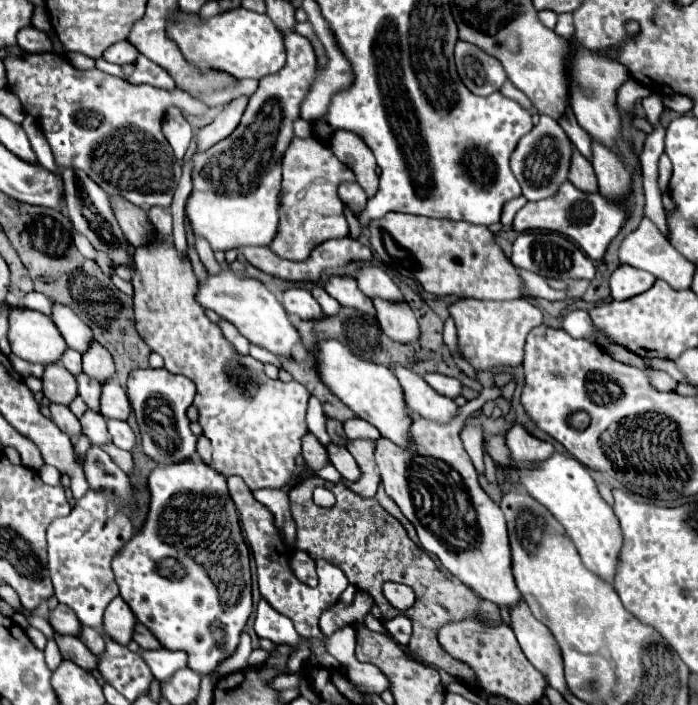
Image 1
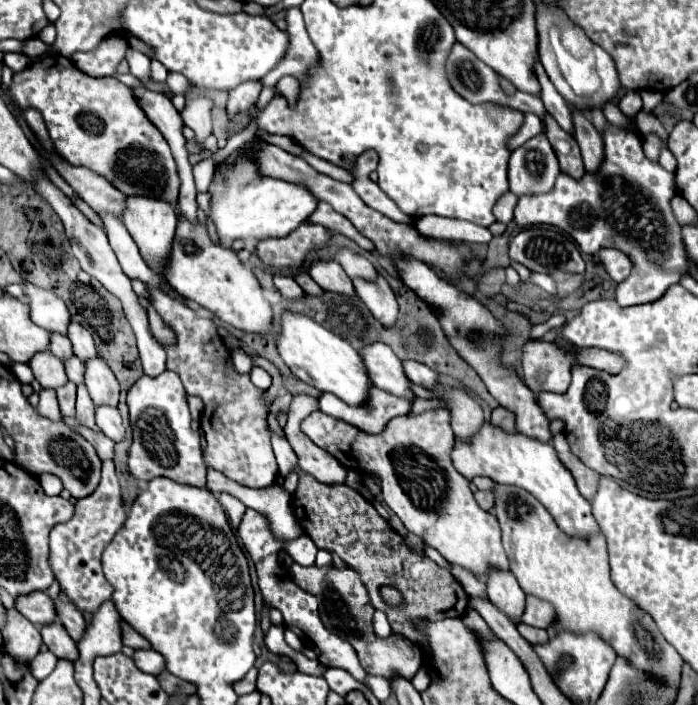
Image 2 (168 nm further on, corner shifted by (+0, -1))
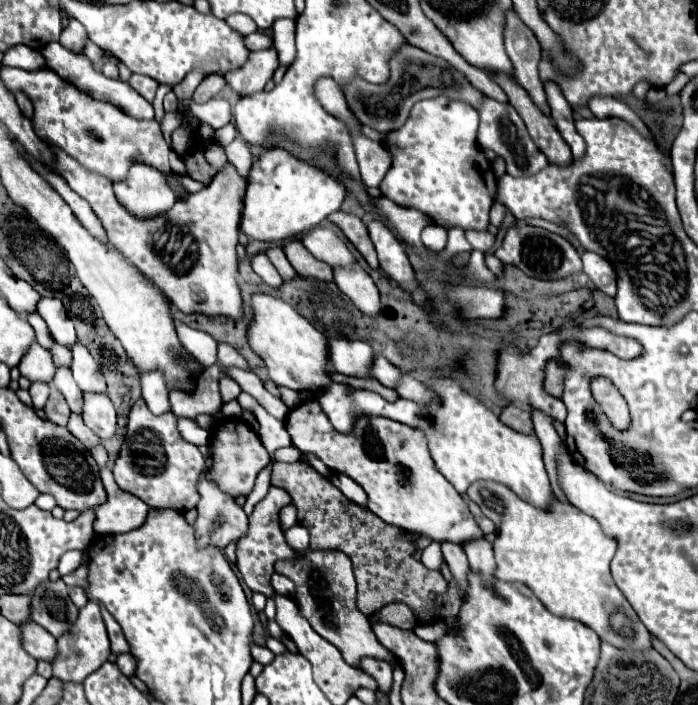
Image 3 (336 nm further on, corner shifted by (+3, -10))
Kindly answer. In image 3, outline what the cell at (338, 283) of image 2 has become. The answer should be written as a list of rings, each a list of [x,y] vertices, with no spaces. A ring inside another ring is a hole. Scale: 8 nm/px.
[[[294,240],[288,242],[284,248],[286,258],[290,260],[290,264],[294,266],[294,270],[300,276],[310,276],[310,278],[318,278],[318,280],[332,280],[332,268],[320,260],[316,260],[302,242]]]

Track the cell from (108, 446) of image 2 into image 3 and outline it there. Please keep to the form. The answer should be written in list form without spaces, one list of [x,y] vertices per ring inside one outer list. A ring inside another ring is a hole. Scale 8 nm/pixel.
[[[70,414],[70,420],[68,420],[68,426],[66,426],[86,448],[92,448],[92,446],[96,446],[98,442],[100,442],[100,438],[82,422],[82,416],[78,416],[78,414]]]

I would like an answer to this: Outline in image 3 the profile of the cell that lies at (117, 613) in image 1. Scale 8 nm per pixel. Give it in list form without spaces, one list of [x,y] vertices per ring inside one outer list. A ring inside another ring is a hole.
[[[88,602],[80,614],[76,624],[66,632],[66,636],[58,638],[58,654],[52,660],[52,676],[62,680],[62,682],[84,682],[86,676],[90,676],[92,672],[96,672],[96,668],[100,668],[100,664],[104,664],[110,656],[110,640],[106,634],[106,626],[102,622],[100,616],[100,606],[98,602]]]

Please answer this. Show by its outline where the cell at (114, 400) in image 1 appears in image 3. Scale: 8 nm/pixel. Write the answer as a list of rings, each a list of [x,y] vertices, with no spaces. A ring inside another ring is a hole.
[[[76,342],[70,346],[72,352],[72,374],[76,384],[80,386],[82,392],[106,392],[106,382],[104,376],[98,370],[96,360],[92,358],[92,354],[88,352],[88,348],[84,348],[84,344]]]

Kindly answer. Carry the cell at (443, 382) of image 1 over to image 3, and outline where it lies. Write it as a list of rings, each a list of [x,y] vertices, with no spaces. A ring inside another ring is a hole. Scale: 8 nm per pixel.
[[[376,354],[376,360],[372,364],[372,378],[376,378],[380,384],[388,386],[388,388],[394,388],[396,380],[402,376],[404,372],[398,370],[396,366],[392,366],[384,356]]]

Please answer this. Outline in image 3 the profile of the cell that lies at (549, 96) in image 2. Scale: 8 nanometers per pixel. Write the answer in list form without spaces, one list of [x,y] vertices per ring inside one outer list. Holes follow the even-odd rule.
[[[514,10],[506,12],[504,46],[506,46],[506,54],[512,60],[514,80],[530,94],[530,98],[542,112],[550,114],[546,96],[544,96],[544,84],[538,76],[540,42],[530,32],[530,28],[516,16]]]

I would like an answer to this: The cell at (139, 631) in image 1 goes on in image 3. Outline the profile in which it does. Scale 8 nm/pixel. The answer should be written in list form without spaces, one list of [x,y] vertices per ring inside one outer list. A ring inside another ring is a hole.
[[[102,606],[102,618],[104,618],[104,624],[106,624],[106,630],[108,630],[108,638],[110,638],[110,648],[114,654],[124,654],[124,652],[130,652],[130,646],[118,626],[118,622],[112,618],[112,614]]]

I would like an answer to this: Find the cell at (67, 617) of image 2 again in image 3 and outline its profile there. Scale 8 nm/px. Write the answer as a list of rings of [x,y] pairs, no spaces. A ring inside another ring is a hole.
[[[58,578],[56,582],[46,580],[32,590],[30,618],[38,622],[44,630],[48,630],[54,638],[68,632],[76,622],[76,616],[78,608],[70,600],[68,588],[62,578]]]

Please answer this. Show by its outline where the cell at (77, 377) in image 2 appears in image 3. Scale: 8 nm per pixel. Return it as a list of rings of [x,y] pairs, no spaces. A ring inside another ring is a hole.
[[[54,342],[52,348],[50,348],[50,354],[52,354],[52,360],[54,360],[56,366],[70,366],[70,362],[72,362],[70,350],[66,346],[62,346],[62,344]]]

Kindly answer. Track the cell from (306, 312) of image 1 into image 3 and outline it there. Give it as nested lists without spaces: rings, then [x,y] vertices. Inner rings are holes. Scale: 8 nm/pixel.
[[[256,254],[252,260],[250,260],[250,264],[252,264],[252,268],[254,268],[254,272],[266,282],[266,284],[270,284],[270,286],[274,286],[274,288],[278,288],[280,284],[282,284],[282,278],[280,278],[280,274],[276,272],[276,268],[272,266],[272,262],[268,260],[268,256],[266,254]]]

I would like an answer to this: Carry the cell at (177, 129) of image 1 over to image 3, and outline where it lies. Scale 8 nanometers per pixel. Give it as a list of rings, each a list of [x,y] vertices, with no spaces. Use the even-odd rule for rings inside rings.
[[[50,42],[44,50],[42,56],[46,60],[46,66],[52,68],[58,76],[64,76],[64,80],[70,80],[70,84],[76,84],[76,88],[82,88],[84,94],[96,98],[96,100],[104,100],[110,102],[118,108],[122,108],[126,114],[134,116],[134,118],[144,118],[144,120],[152,120],[154,118],[154,106],[144,100],[138,92],[134,92],[128,84],[124,84],[122,80],[110,80],[106,78],[84,54],[78,52],[70,52],[68,48],[64,48],[60,42]]]

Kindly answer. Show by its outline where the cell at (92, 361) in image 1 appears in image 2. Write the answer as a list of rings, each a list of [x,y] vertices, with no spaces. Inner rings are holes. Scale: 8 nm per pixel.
[[[71,321],[69,325],[69,335],[67,335],[73,343],[73,351],[75,355],[81,359],[81,361],[87,361],[87,359],[95,359],[97,357],[97,351],[95,351],[95,343],[91,339],[91,333],[79,325],[77,321]]]

